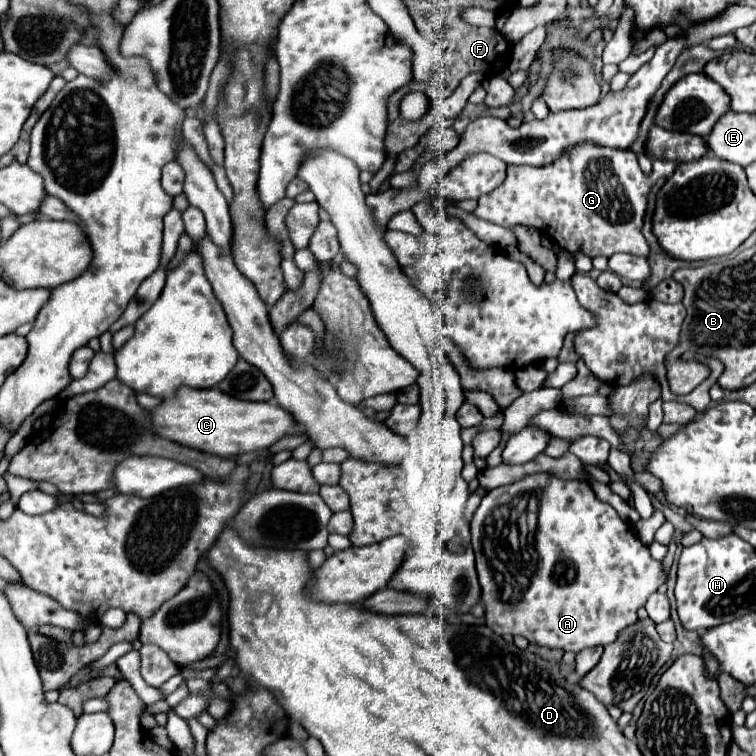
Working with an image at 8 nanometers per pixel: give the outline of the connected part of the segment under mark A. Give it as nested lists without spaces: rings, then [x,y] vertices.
[[[535,472],[529,476],[523,476],[521,480],[499,486],[489,490],[479,508],[473,512],[471,518],[471,536],[473,536],[473,550],[475,550],[475,562],[477,562],[477,574],[479,584],[483,588],[483,606],[487,608],[487,626],[497,634],[511,634],[511,636],[525,636],[529,642],[535,642],[539,646],[547,648],[561,648],[569,652],[579,652],[591,646],[607,646],[613,644],[619,636],[619,632],[631,624],[637,622],[637,610],[647,602],[647,596],[655,594],[661,584],[667,582],[667,572],[663,570],[663,562],[655,560],[649,554],[649,548],[639,542],[633,528],[619,518],[619,514],[605,502],[601,502],[587,480],[563,480],[557,474],[551,472]]]

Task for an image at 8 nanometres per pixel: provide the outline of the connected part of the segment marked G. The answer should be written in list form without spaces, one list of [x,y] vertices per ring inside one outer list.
[[[579,144],[575,146],[567,156],[541,166],[509,166],[505,182],[495,188],[495,192],[489,192],[487,196],[479,198],[479,206],[475,210],[475,216],[505,226],[529,226],[551,238],[559,248],[567,252],[583,252],[585,256],[611,256],[615,252],[627,252],[635,256],[647,258],[649,246],[641,234],[643,226],[643,214],[647,206],[647,194],[649,188],[659,178],[669,178],[673,175],[677,162],[654,159],[651,176],[645,176],[637,164],[637,154],[631,150],[617,150],[617,148],[603,148],[595,144]]]

